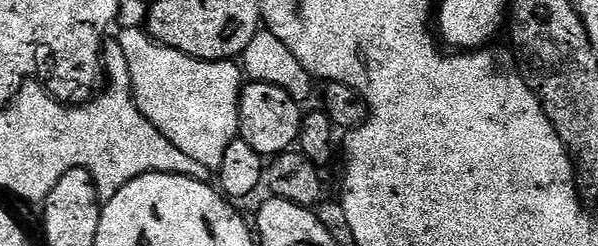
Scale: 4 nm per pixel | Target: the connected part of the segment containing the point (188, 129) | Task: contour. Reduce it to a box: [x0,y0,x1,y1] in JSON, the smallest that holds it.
[116,30,239,170]

